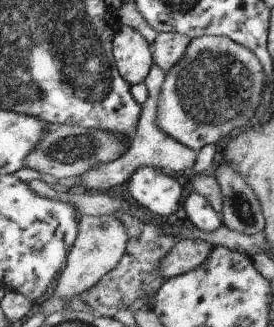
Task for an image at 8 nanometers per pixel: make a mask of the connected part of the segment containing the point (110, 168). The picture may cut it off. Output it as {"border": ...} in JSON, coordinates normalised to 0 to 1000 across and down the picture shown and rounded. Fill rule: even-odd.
{"border":[[[555,193],[526,257],[540,272],[540,303],[515,321],[515,355],[500,388],[482,413],[474,450],[431,486],[347,505],[336,517],[310,523],[285,538],[292,560],[277,569],[281,581],[303,584],[387,584],[460,560],[460,547],[474,541],[507,511],[555,508],[584,514],[599,523],[635,523],[646,535],[661,535],[679,517],[704,511],[715,492],[719,462],[679,450],[668,437],[642,431],[620,410],[599,407],[573,379],[577,339],[577,294],[588,278],[595,248],[602,245],[609,220]]]}

